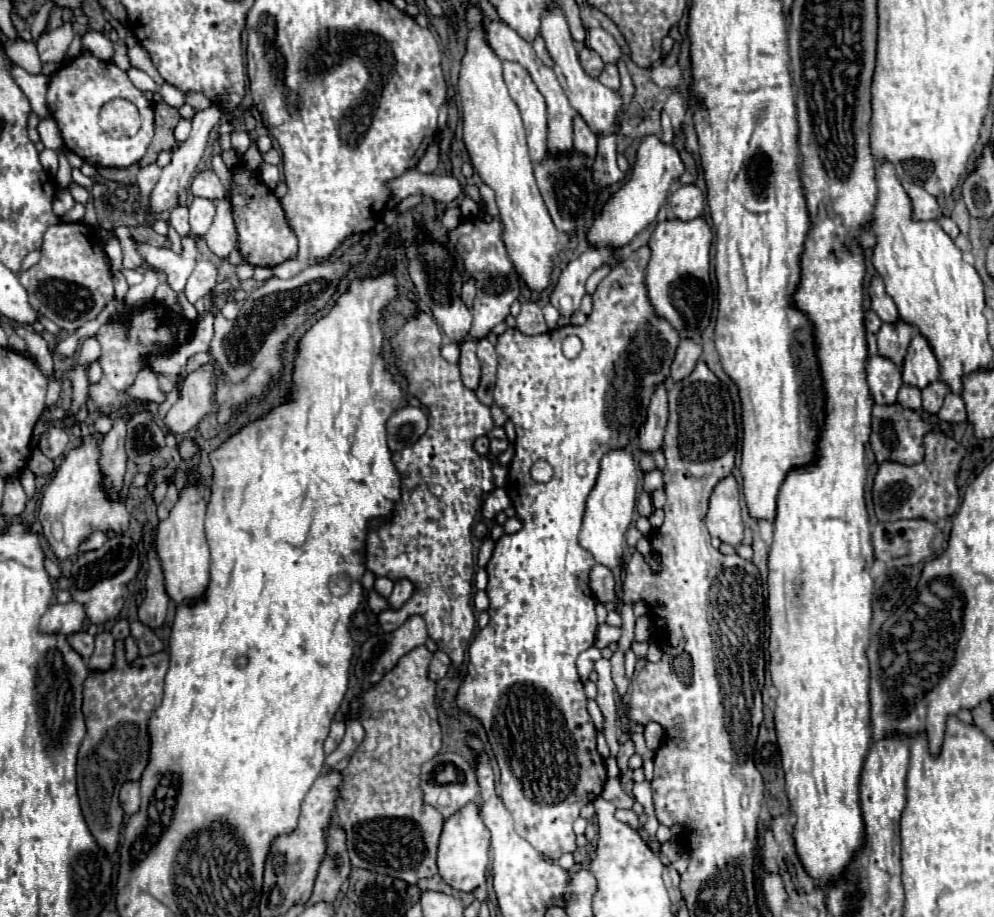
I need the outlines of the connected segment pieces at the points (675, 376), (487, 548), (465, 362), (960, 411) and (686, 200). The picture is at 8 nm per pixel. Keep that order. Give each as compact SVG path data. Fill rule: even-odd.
M683 339L677 347L677 353L675 353L675 359L671 365L671 379L675 383L685 379L693 371L699 357L701 357L701 345L689 343L689 339Z
M485 539L485 541L483 541L483 545L481 545L481 549L479 549L479 557L477 557L477 565L479 565L479 567L485 567L485 565L487 565L487 561L489 561L491 555L493 555L493 547L495 547L495 541L493 541L493 539Z
M463 341L461 343L461 359L459 359L459 367L461 367L461 377L463 377L463 385L471 391L477 389L479 379L481 379L481 363L475 355L475 341Z
M949 393L943 401L943 407L941 411L937 413L937 417L941 421L947 421L947 423L965 423L967 417L965 417L965 403L961 399L959 393Z
M683 185L677 191L673 191L673 195L669 197L669 207L673 217L681 221L691 221L703 213L705 199L695 185Z

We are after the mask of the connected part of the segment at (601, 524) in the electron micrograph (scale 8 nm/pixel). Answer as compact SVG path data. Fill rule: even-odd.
M629 447L609 449L599 465L599 475L595 487L587 497L587 509L583 517L583 527L579 533L581 545L593 553L597 563L613 569L621 563L623 555L623 541L625 531L631 525L633 511L635 511L635 497L637 497L637 461Z

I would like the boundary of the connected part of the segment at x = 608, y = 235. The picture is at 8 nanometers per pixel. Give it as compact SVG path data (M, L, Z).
M655 135L645 137L639 145L631 179L605 203L601 217L593 223L589 231L589 243L611 245L611 247L627 245L641 229L645 229L649 223L655 221L659 207L669 197L671 183L675 183L681 177L681 173L683 173L683 163L677 149L661 143L661 139Z

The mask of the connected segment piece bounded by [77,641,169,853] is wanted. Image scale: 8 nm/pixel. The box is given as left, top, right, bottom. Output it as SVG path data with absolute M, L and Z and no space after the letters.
M115 641L113 665L107 671L89 669L89 677L83 683L83 715L87 723L87 735L79 751L77 789L89 831L107 853L117 849L123 825L123 813L117 805L119 789L127 781L139 781L149 763L151 737L147 721L153 709L157 709L161 703L163 677L167 669L167 653L153 653L127 663L123 641Z

